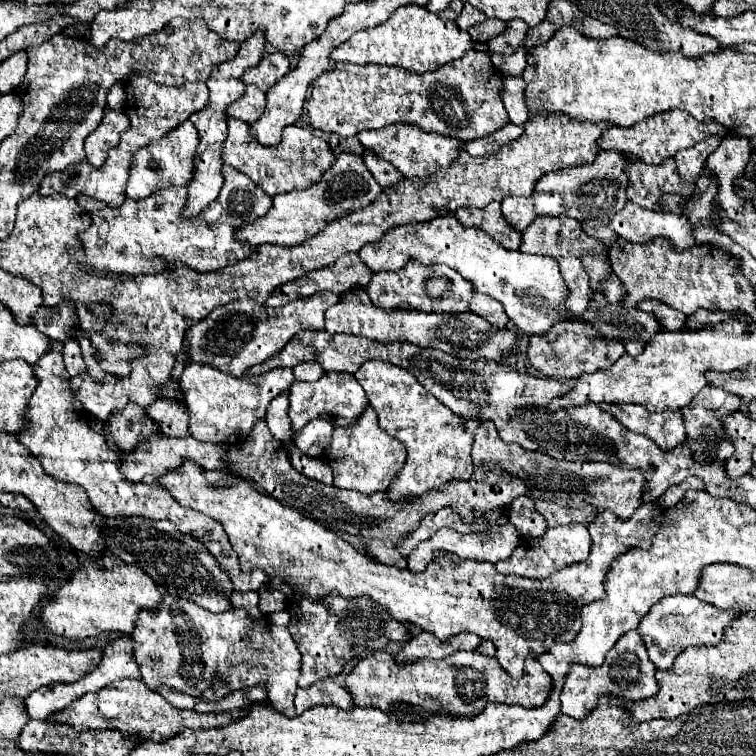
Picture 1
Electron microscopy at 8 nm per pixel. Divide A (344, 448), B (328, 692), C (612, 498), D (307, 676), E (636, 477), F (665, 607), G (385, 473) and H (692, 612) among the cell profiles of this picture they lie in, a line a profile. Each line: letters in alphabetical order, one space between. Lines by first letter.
A G
B
C E
D
F H

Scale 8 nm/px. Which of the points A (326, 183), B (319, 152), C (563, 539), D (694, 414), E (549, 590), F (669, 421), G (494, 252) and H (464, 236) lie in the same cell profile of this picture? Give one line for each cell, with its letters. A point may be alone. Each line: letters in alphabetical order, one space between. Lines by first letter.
A
B
C
D
E
F
G H

